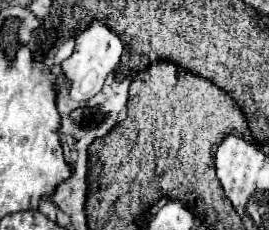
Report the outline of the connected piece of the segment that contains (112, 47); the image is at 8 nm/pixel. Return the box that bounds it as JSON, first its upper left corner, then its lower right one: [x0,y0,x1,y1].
[61,22,123,102]

